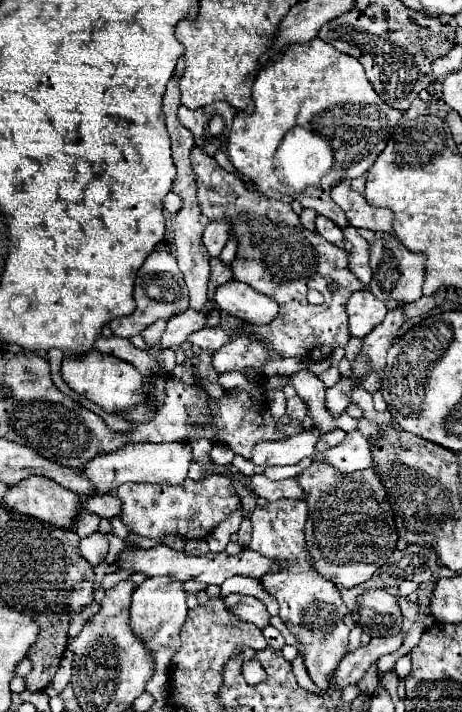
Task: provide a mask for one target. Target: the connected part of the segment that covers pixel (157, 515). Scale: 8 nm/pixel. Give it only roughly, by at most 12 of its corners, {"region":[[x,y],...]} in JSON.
{"region":[[227,477],[125,483],[141,537],[203,539],[239,507]]}

